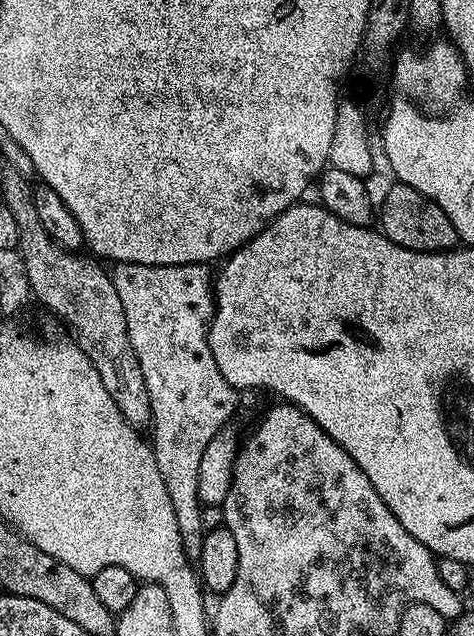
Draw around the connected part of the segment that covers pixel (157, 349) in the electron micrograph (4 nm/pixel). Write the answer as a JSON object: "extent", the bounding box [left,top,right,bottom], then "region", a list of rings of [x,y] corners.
{"extent":[112,262,239,560],"region":[[[123,262],[112,269],[115,292],[119,292],[119,301],[123,303],[127,320],[127,336],[131,336],[131,348],[135,348],[135,356],[139,356],[139,368],[143,368],[143,376],[147,380],[147,396],[151,396],[151,445],[155,464],[159,464],[159,476],[163,476],[167,496],[171,496],[171,504],[175,508],[175,520],[179,523],[185,555],[195,560],[199,556],[199,548],[203,548],[205,535],[203,520],[200,519],[199,463],[207,444],[211,444],[220,430],[226,429],[228,422],[225,421],[236,412],[239,398],[237,389],[223,380],[223,372],[219,372],[219,364],[215,364],[209,343],[209,322],[215,309],[215,274],[205,264],[148,266]]]}

